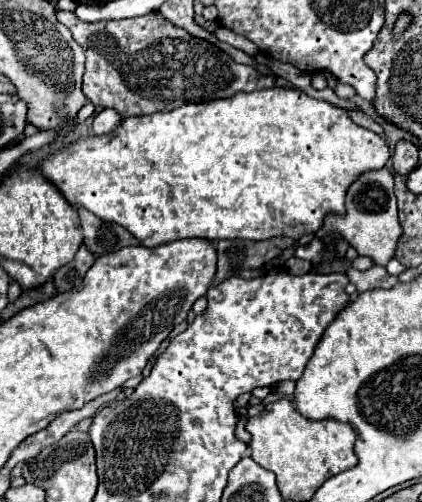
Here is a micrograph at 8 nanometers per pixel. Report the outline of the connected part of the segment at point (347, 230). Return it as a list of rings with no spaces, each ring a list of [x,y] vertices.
[[[386,168],[370,170],[368,174],[358,176],[358,180],[350,184],[350,190],[346,192],[346,212],[342,216],[326,214],[326,222],[322,224],[322,230],[316,232],[318,238],[330,234],[340,234],[342,238],[348,240],[350,246],[358,250],[360,256],[368,256],[380,266],[386,266],[388,260],[394,258],[394,250],[398,238],[402,236],[402,228],[398,222],[394,176]]]

